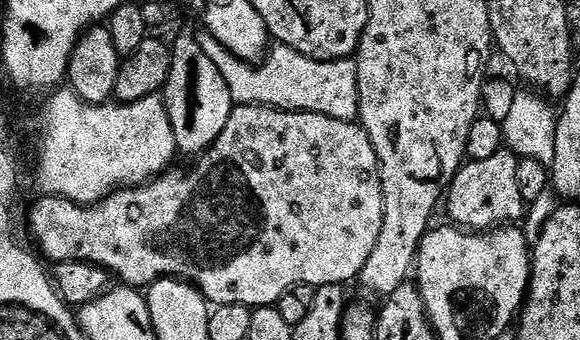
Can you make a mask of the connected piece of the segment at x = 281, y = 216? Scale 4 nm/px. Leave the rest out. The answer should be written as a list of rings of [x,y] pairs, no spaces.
[[[238,103],[223,134],[213,143],[190,172],[166,170],[156,178],[136,186],[118,188],[106,196],[100,204],[86,206],[73,200],[64,200],[62,196],[42,195],[41,200],[33,204],[29,212],[29,232],[38,244],[40,255],[49,262],[62,260],[82,260],[88,264],[98,264],[105,268],[118,281],[138,290],[154,284],[156,280],[176,278],[188,280],[203,293],[210,305],[242,304],[248,308],[268,308],[276,305],[279,298],[288,292],[300,289],[300,284],[310,284],[316,290],[325,284],[348,285],[349,280],[356,281],[361,275],[371,250],[375,250],[375,241],[379,230],[383,230],[383,186],[381,185],[381,165],[377,163],[375,146],[360,123],[351,120],[336,120],[314,112],[284,112],[278,108],[265,108],[262,104]]]

